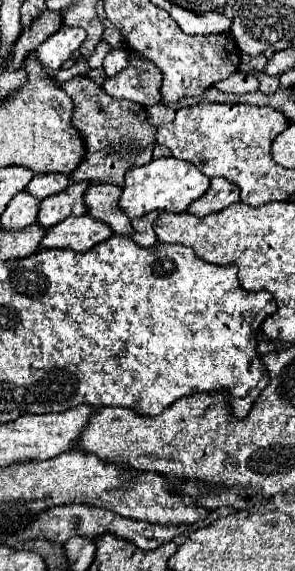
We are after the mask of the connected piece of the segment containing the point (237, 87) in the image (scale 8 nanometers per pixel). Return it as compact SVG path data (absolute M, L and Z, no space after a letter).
M241 71L233 73L231 77L227 77L225 81L219 81L215 85L219 91L233 91L233 93L241 93L241 91L257 91L259 89L259 81L253 75L245 75Z

